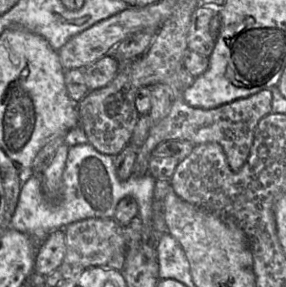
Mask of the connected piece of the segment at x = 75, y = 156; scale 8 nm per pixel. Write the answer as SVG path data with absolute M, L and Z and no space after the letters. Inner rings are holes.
M77 144L68 151L65 169L62 176L63 186L70 187L72 206L67 208L63 220L65 227L73 222L86 218L114 218L116 206L125 197L133 197L138 204L137 218L143 227L144 237L148 241L153 238L152 231L152 203L156 179L150 174L133 176L126 180L118 178L114 156L100 153L91 144Z

